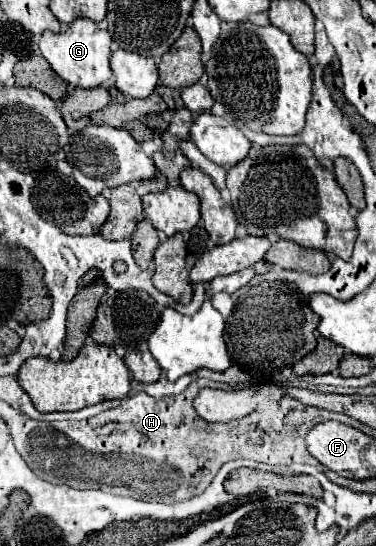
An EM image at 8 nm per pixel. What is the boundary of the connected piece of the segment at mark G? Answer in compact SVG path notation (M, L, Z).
M75 19L75 23L71 23L71 27L67 27L61 33L45 31L39 41L41 55L47 59L51 69L69 87L79 87L79 89L95 89L111 79L113 73L109 67L109 57L111 57L109 47L111 47L111 35L105 29L101 29L97 23L91 23L89 19Z

